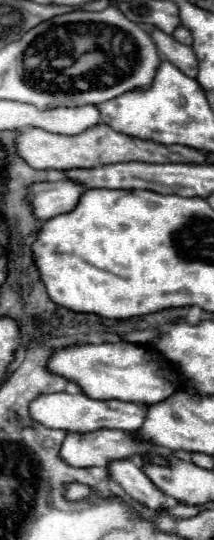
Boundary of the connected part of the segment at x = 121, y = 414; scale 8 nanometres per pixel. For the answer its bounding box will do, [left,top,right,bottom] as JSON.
[30,393,148,433]

